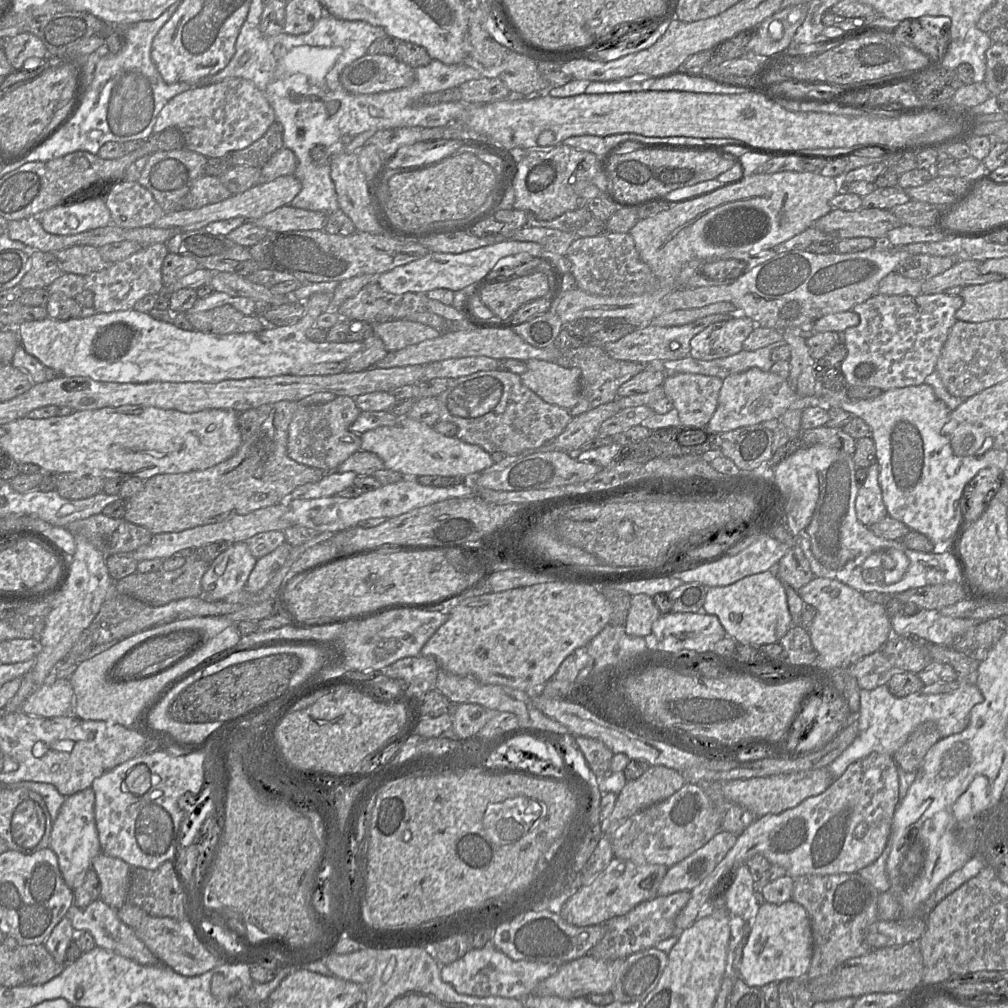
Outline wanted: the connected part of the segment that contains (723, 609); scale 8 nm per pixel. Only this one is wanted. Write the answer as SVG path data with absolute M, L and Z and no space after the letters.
M775 570L744 577L728 586L709 587L702 609L707 614L716 615L727 635L737 643L755 647L779 642L793 626L785 586Z

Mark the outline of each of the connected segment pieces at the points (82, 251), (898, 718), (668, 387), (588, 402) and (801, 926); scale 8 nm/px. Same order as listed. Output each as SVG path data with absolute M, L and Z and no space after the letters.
M76 245L56 251L54 256L63 273L86 276L110 265L102 259L97 247L89 245Z
M960 676L959 687L953 692L942 694L912 693L905 697L896 697L890 693L887 684L873 690L860 689L858 735L826 769L834 780L842 776L849 765L871 753L893 756L906 743L916 727L926 721L936 723L941 738L960 733L969 723L971 709L982 701L983 695L974 678L961 679Z
M693 373L666 374L662 388L673 407L678 411L682 425L694 427L707 427L715 412L718 396L722 387L722 379Z
M583 345L575 349L563 350L557 364L581 370L580 401L569 411L572 418L614 401L618 397L619 388L645 368L645 365L640 363L613 359L603 347L595 345Z
M790 900L782 904L764 902L760 905L743 948L739 978L748 986L758 987L770 982L803 979L812 956L811 920L806 909Z

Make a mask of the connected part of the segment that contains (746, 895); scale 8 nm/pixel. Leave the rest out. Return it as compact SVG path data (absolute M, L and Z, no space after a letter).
M742 864L735 870L735 878L724 895L724 906L733 917L741 917L755 894L756 881L749 868Z

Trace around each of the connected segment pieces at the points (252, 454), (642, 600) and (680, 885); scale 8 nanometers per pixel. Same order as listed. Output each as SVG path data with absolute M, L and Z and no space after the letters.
M280 401L239 413L242 443L234 455L204 470L159 474L144 480L143 489L125 500L123 518L155 535L180 532L222 521L229 515L244 515L286 503L295 488L318 482L326 475L323 470L298 463L287 454L289 425L299 408L298 402Z
M644 593L632 595L625 631L633 636L645 637L652 632L653 622L660 615L660 610L651 596Z
M720 829L705 845L668 868L657 895L664 896L682 890L691 891L724 859L737 838L738 836Z

